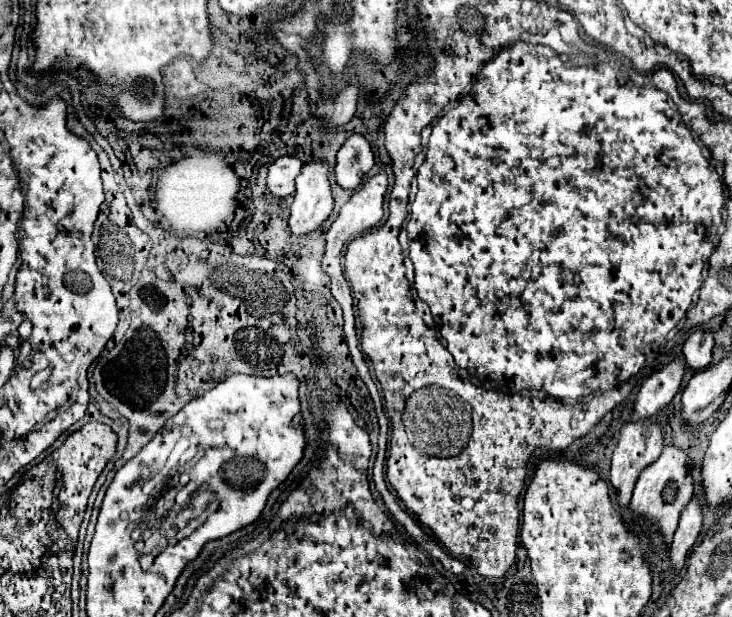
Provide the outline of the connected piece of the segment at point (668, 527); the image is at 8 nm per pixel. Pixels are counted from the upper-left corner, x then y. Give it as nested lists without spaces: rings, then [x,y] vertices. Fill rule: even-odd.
[[[666,446],[660,454],[660,458],[650,464],[640,476],[638,476],[638,482],[634,486],[634,496],[632,496],[632,502],[630,502],[630,510],[634,510],[634,514],[638,518],[646,518],[646,520],[652,520],[652,522],[658,522],[666,542],[672,540],[672,534],[676,532],[676,526],[678,526],[678,520],[680,520],[680,512],[684,508],[684,504],[688,504],[690,496],[694,492],[694,480],[692,480],[692,474],[690,474],[690,464],[688,464],[688,454],[676,446]],[[666,482],[674,482],[678,486],[678,496],[672,504],[666,504],[662,500],[662,490],[666,486]]]

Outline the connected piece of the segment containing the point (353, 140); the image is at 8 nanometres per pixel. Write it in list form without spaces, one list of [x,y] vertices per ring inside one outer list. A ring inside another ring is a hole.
[[[352,134],[336,154],[334,176],[336,184],[344,190],[354,190],[360,186],[362,178],[374,166],[374,154],[364,136]]]

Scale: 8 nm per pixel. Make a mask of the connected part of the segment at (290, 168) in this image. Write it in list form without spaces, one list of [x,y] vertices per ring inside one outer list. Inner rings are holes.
[[[284,156],[274,160],[268,166],[268,176],[266,176],[266,186],[276,198],[286,198],[296,192],[294,180],[300,174],[302,162],[292,156]]]

